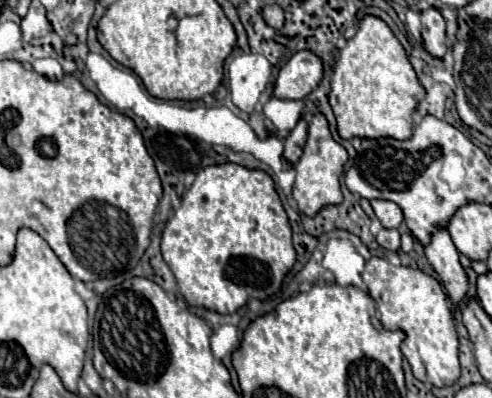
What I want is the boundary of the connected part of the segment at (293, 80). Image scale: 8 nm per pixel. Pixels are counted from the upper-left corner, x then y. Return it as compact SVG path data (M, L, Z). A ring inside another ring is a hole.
M298 51L280 69L274 95L280 99L304 99L314 91L324 75L324 65L312 51Z

